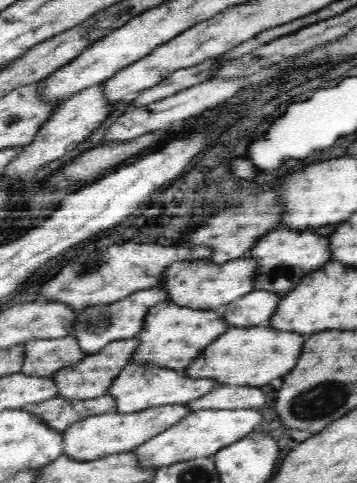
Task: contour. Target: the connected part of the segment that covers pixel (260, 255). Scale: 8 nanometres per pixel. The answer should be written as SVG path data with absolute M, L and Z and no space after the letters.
M284 227L262 234L250 247L247 257L253 259L257 265L254 271L254 289L277 296L281 295L281 291L287 293L289 289L297 287L305 275L309 275L315 269L321 269L332 259L325 236L320 236L315 231L290 230Z

